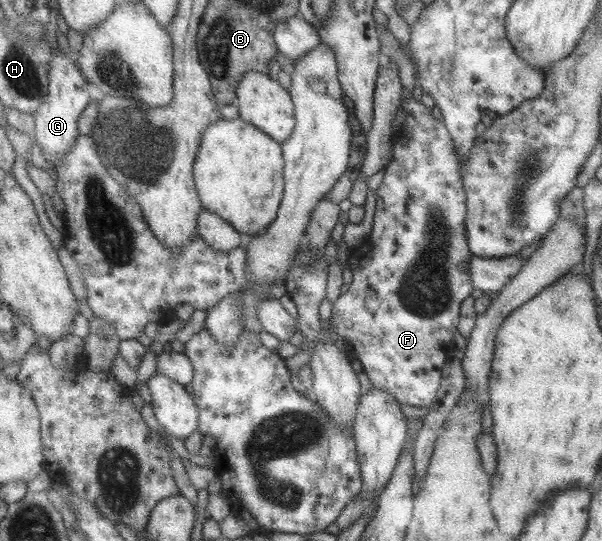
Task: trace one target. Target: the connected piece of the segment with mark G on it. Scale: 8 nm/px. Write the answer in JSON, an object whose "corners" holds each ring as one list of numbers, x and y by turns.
{"corners":[[55,51,53,61,49,64,49,68,51,70,49,74,49,97,41,105,39,111,34,114,37,124,35,137,38,145,42,146,45,158,57,170,57,166,60,164,60,158,63,159,66,156,80,137,79,120,92,100,87,90,90,82,85,80,81,68,77,68,67,56,63,56,59,51]]}

